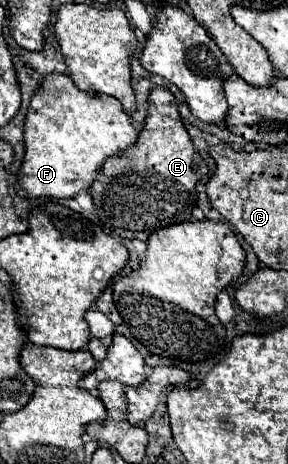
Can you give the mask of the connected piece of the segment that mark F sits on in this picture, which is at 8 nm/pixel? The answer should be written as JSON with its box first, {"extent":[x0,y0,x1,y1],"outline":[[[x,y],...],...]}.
{"extent":[20,73,138,199],"outline":[[[52,73],[40,83],[40,89],[34,93],[28,105],[28,113],[24,119],[24,161],[20,165],[20,187],[32,199],[66,199],[76,197],[80,191],[88,191],[102,163],[122,149],[134,145],[138,139],[138,129],[132,125],[130,115],[122,109],[122,105],[114,97],[80,91],[74,81],[64,73]]]}

